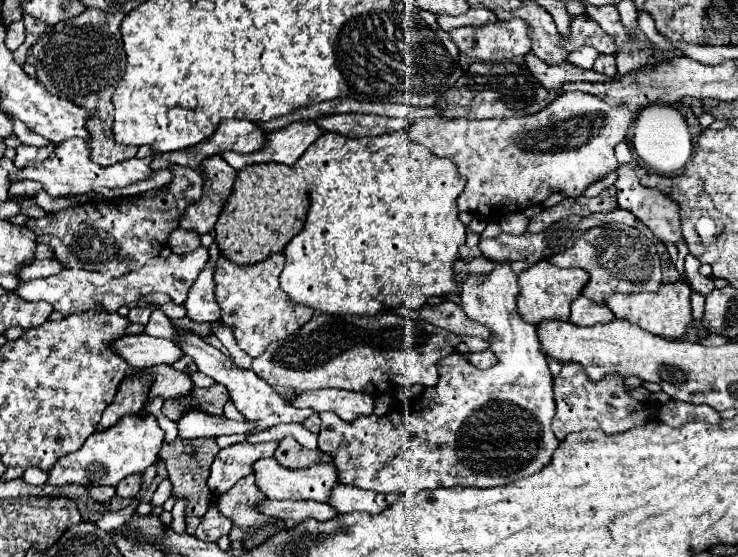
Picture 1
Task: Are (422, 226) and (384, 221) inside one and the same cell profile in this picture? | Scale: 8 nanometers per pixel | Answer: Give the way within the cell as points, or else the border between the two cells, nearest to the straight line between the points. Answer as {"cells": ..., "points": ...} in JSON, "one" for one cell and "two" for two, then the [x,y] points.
{"cells":"one","points":[[405,229]]}

